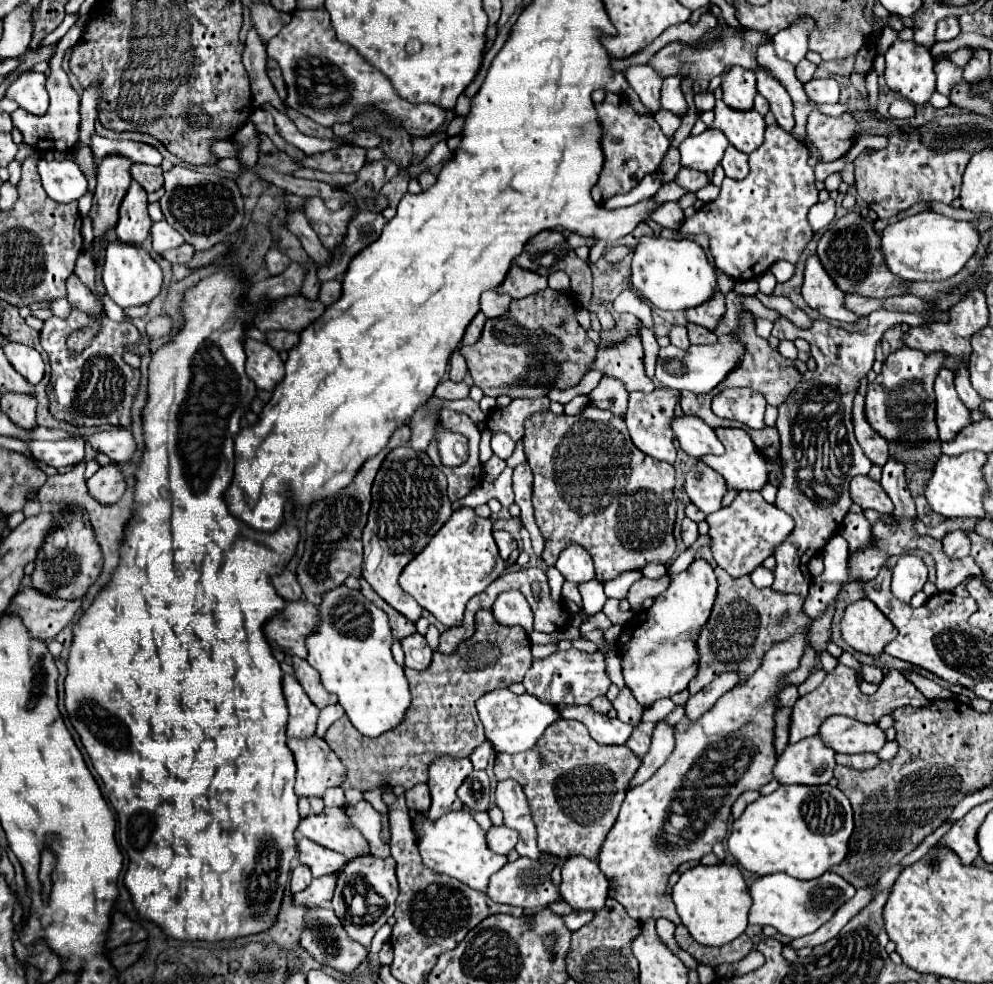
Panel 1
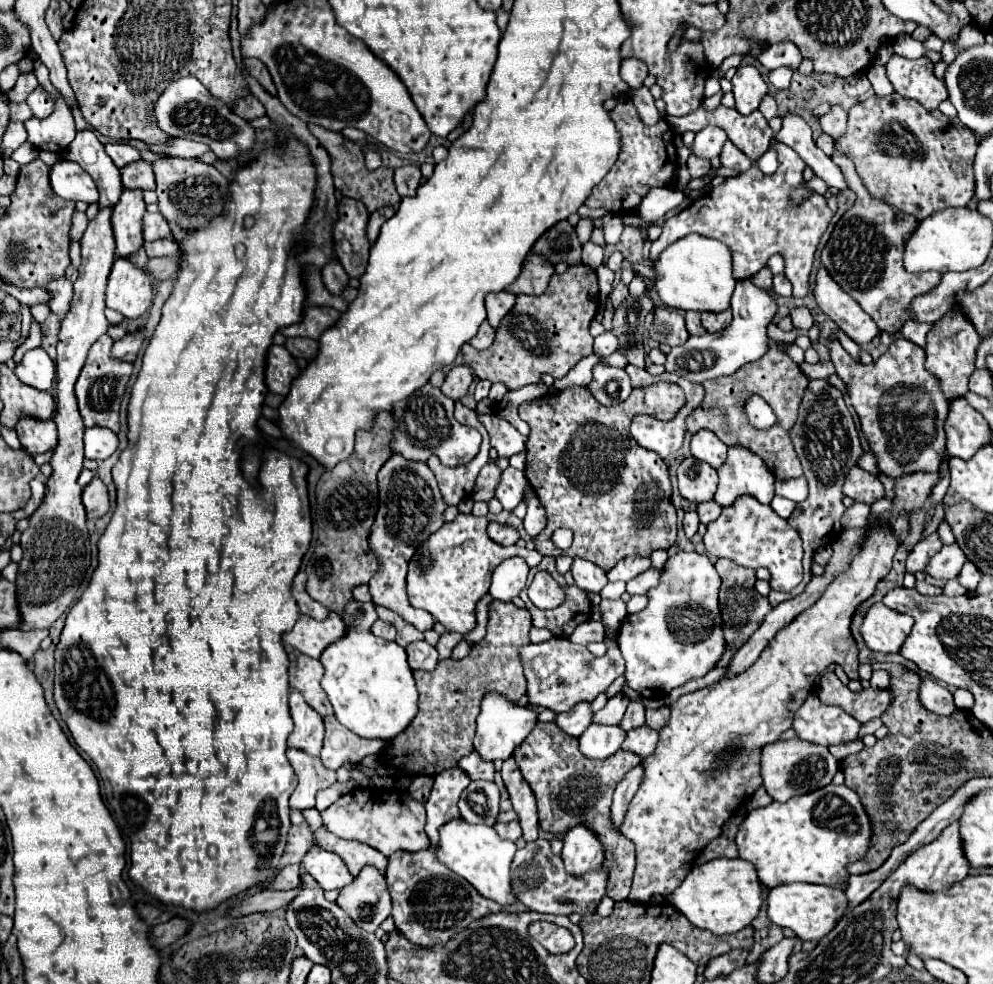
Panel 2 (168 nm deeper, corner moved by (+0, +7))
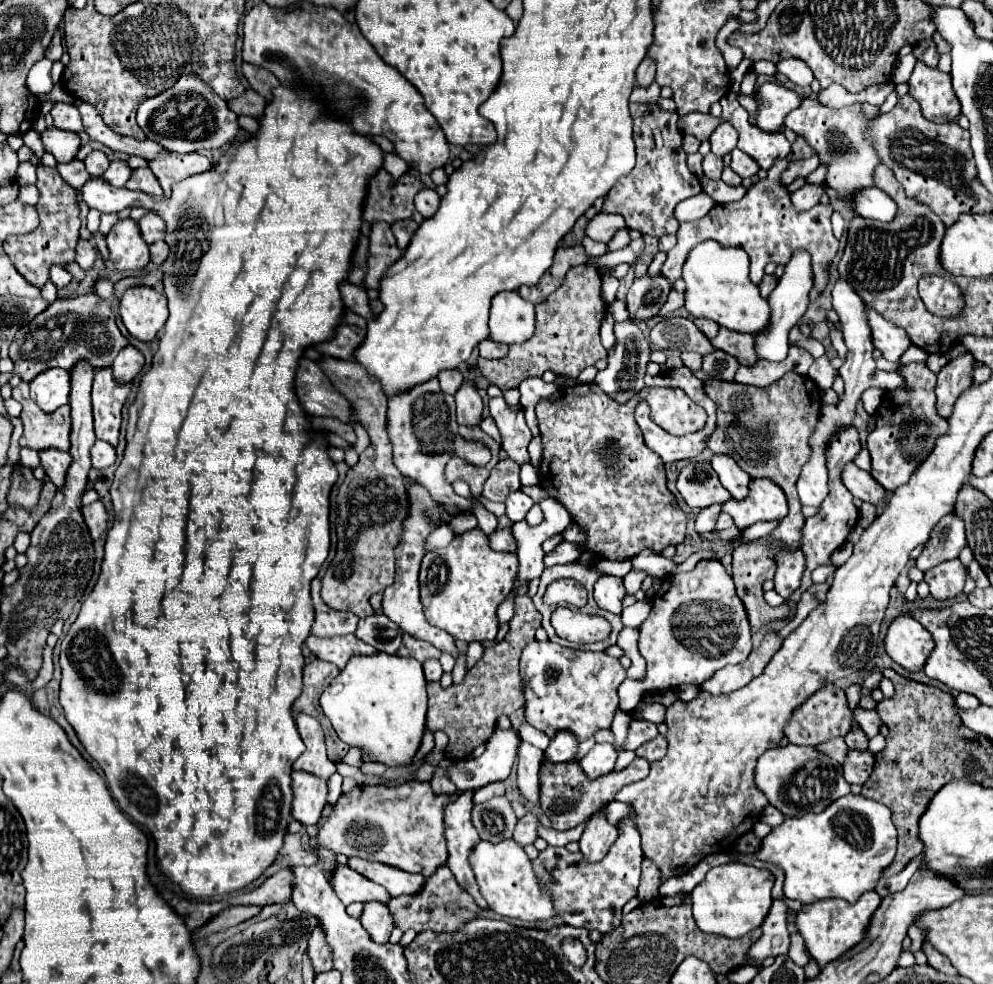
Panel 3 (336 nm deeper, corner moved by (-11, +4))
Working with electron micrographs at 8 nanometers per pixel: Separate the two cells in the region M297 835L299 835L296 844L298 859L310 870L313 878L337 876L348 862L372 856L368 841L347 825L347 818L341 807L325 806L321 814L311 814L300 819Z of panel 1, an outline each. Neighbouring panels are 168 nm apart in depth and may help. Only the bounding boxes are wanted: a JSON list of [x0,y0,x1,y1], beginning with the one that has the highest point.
[[297,806,372,862],[297,837,348,878]]

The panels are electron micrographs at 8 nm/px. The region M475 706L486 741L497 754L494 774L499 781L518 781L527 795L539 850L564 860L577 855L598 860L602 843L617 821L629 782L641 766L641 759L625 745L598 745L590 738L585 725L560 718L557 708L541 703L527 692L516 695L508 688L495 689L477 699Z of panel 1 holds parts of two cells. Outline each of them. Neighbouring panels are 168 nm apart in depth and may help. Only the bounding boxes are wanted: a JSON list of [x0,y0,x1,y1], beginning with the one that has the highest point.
[[475,688,560,754],[494,718,641,860]]

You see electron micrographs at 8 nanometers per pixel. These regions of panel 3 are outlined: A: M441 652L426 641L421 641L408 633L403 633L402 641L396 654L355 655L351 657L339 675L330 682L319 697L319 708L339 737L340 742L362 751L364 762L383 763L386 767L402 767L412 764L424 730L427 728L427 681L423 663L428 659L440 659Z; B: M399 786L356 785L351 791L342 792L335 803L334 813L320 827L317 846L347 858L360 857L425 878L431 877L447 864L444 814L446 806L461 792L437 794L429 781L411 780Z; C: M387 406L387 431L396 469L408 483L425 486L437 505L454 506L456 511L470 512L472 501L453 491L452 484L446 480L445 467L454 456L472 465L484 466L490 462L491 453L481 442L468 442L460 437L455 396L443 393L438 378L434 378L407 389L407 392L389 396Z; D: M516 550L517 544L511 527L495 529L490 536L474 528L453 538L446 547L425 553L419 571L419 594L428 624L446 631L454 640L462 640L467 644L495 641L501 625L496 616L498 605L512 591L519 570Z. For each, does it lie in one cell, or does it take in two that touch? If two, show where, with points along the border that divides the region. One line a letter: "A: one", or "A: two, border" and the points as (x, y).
A: two, border (394, 654), (411, 656), (422, 664)
B: one
C: one
D: two, border (489, 536), (488, 544), (494, 550), (512, 552), (514, 554)

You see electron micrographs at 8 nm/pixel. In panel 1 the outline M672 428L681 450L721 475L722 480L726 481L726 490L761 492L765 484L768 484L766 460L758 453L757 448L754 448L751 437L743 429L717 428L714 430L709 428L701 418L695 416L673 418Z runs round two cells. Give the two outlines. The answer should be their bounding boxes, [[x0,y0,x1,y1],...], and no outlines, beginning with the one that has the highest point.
[[673,416,725,460],[700,428,768,492]]

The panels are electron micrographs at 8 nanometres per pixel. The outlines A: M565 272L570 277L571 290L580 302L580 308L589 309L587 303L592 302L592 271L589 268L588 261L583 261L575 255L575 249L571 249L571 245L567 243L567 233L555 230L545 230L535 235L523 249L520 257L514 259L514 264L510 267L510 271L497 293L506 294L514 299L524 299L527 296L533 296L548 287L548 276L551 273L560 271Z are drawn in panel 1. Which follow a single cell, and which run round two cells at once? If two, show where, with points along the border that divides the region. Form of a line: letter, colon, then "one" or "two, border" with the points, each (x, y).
A: two, border (514, 264), (516, 263), (523, 268), (547, 276)

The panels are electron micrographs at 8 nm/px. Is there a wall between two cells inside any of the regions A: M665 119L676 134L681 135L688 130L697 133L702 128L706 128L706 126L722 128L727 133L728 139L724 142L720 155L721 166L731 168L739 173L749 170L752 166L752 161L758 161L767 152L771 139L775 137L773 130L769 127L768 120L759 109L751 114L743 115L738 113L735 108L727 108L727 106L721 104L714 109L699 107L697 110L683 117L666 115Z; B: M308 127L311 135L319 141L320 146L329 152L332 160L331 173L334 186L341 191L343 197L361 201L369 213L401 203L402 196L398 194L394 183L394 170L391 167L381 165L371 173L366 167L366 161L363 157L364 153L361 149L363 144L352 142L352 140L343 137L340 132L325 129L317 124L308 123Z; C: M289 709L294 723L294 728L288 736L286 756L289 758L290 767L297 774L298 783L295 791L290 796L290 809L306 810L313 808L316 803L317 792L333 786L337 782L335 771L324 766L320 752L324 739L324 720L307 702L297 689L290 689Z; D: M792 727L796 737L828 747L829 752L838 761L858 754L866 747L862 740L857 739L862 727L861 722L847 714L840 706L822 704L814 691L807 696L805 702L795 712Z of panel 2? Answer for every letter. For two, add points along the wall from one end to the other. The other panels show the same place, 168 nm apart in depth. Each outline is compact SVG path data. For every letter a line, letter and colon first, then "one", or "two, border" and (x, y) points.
A: two, border (727, 139), (740, 149), (752, 160)
B: one
C: two, border (288, 747), (300, 748), (306, 753), (319, 757)
D: two, border (857, 740), (853, 739), (828, 747)

